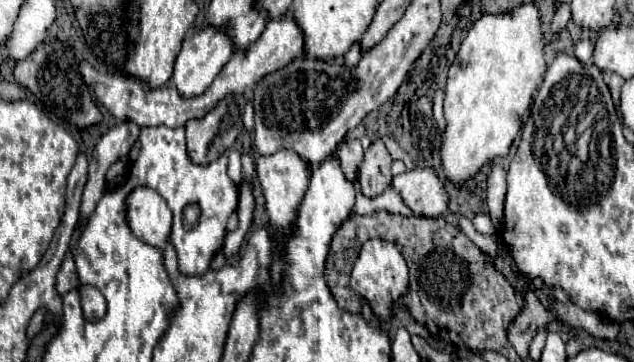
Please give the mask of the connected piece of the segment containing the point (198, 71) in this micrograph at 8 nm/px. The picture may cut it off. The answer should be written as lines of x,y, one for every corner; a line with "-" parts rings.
205,27
193,39
183,41
183,47
181,47
179,55
177,55
175,71
173,71
173,77
171,77
173,87
185,99
201,95
203,91
207,91
207,87
219,75
219,71
223,69
227,59
231,59
231,55
233,55
233,45
231,45
231,39
225,35
225,31
219,31
215,27

